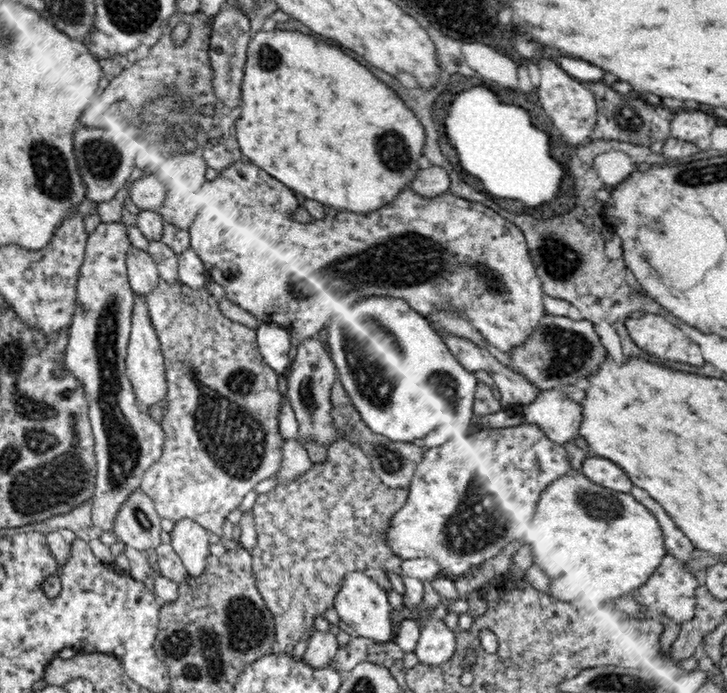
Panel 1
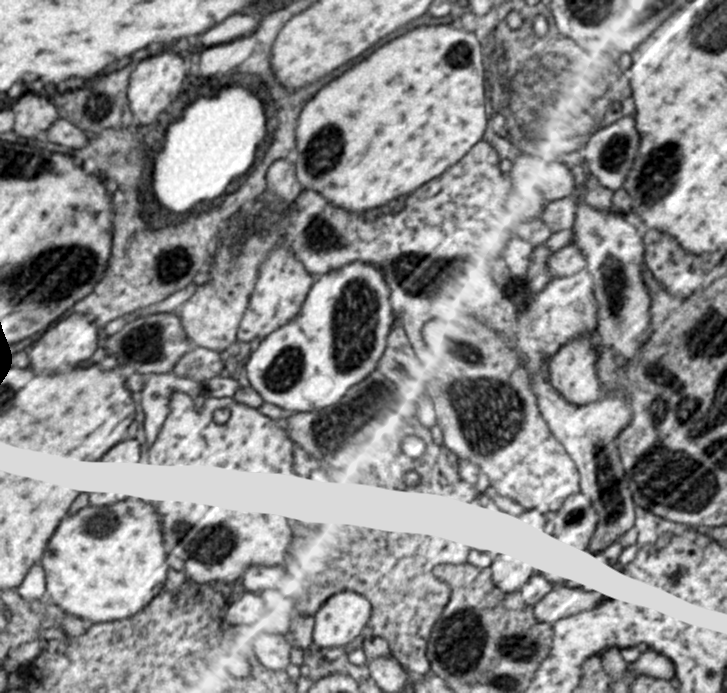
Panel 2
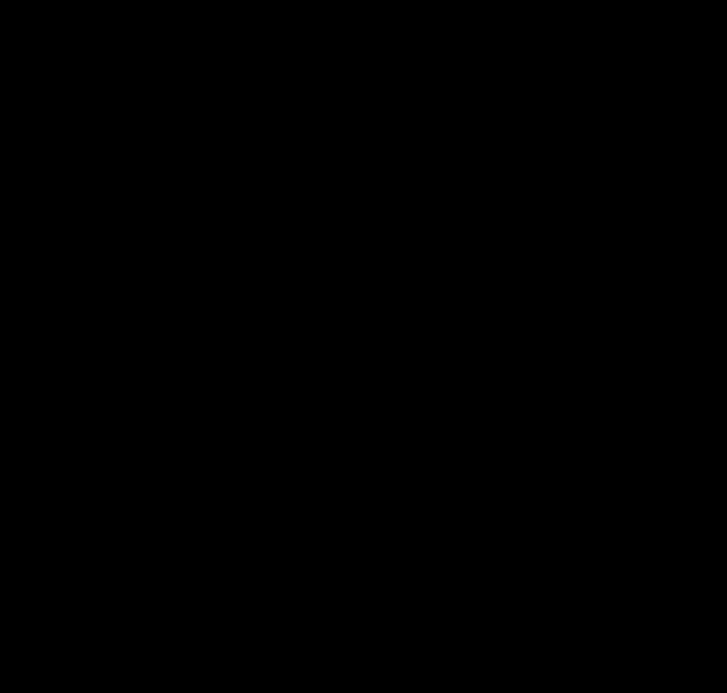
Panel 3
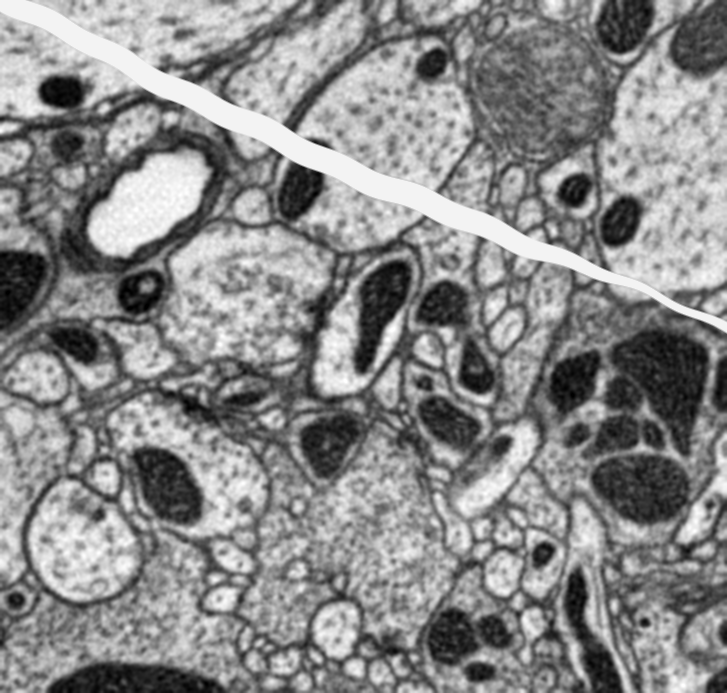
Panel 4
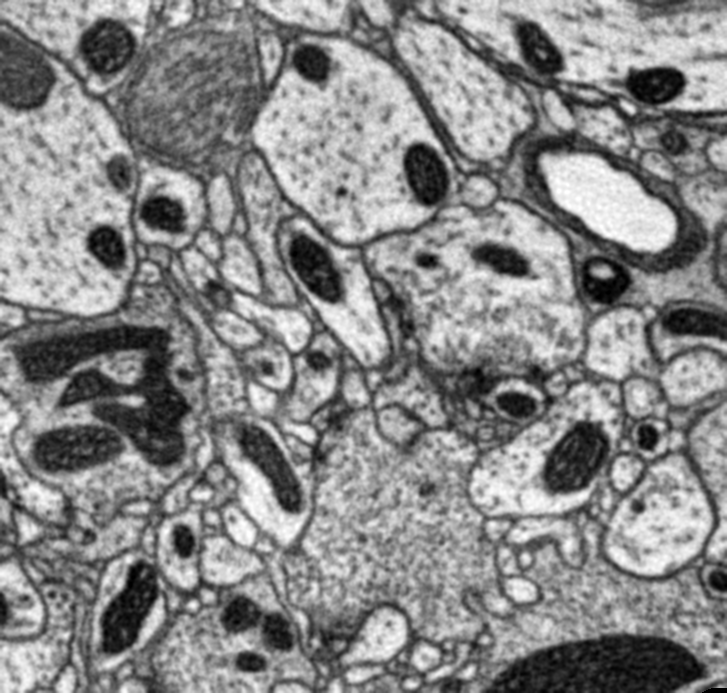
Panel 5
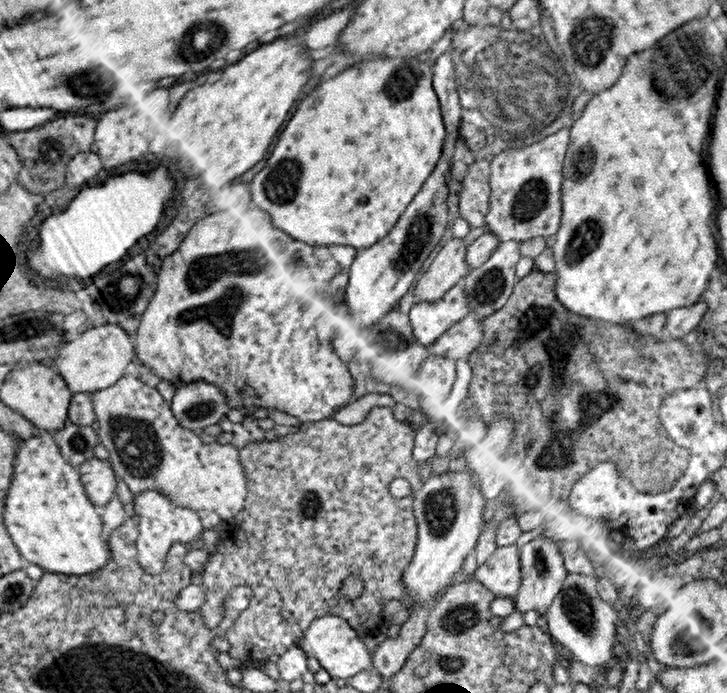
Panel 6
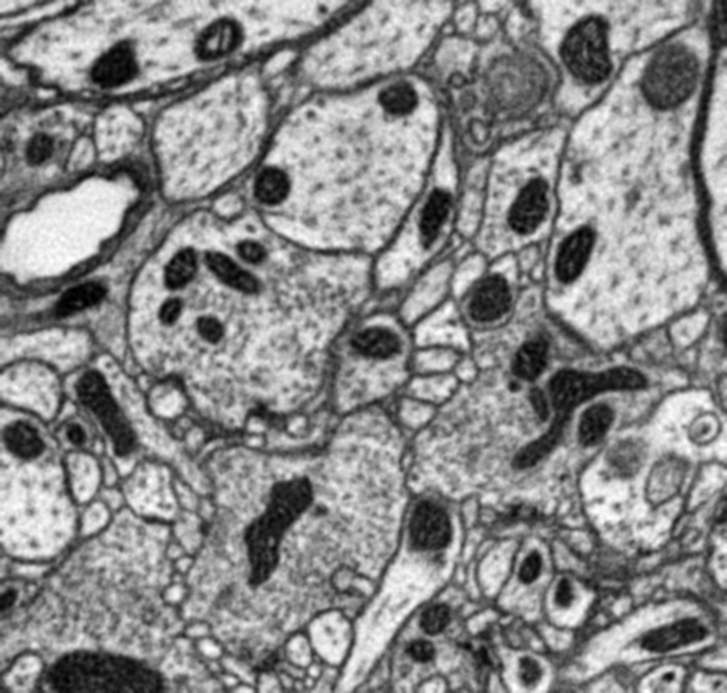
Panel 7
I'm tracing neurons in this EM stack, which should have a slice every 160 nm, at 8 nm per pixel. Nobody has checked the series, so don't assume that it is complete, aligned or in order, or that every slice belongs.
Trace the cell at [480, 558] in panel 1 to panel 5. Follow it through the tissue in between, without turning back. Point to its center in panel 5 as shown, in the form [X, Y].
[551, 469]

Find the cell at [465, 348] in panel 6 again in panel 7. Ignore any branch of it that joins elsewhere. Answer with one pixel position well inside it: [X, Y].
[428, 360]

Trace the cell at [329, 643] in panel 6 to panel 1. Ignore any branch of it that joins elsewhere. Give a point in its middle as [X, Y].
[361, 603]

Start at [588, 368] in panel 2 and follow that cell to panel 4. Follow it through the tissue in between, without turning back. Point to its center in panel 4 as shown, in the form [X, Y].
[476, 489]

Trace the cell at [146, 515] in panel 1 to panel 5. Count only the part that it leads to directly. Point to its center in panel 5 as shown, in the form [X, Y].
[180, 537]

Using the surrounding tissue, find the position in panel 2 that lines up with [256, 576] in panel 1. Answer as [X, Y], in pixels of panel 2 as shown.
[454, 591]

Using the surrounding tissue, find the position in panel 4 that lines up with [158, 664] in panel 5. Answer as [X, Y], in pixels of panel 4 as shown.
[550, 683]

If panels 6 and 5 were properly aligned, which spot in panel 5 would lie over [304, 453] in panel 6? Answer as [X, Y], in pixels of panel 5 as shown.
[430, 452]

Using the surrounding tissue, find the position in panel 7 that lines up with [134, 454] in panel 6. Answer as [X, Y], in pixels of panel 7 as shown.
[129, 443]

